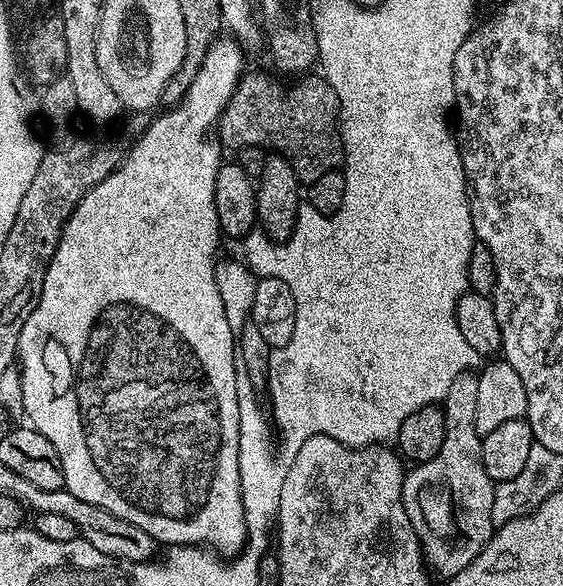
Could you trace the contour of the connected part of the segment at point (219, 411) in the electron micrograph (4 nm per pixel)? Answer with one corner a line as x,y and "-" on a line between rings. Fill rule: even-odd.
218,37
214,39
213,44
209,46
207,53
203,57
203,65
199,65
199,73
195,73
191,85
185,88
184,95
180,96
178,103
181,104
178,107
171,108
166,115
159,116
142,133
141,140
130,151
127,151
117,170
112,171
103,181
99,181
99,185
92,187
81,198
80,205
73,210
71,217
65,222
61,240
55,248
55,257
47,260
45,280
43,281
43,293
39,297
37,307
31,313
31,317
25,319
21,336
17,342
17,359
19,360
19,370
22,377
22,399
23,405
25,406
24,418
39,433
43,433
43,437
47,437
47,441
51,441
51,445
55,445
55,453
59,453
59,461
63,465
63,477
65,478
64,490
75,493
75,497
79,497
79,501
87,501
91,505
99,505
103,509
115,513
115,517
123,517
123,521
131,521
135,525
139,525
139,529
143,529
147,534
152,535
158,544
208,545
212,550
225,557
236,556
239,551
239,545
244,544
246,540
245,510
243,509
243,501
241,500
241,474
239,473
239,401
237,400
239,359
235,354
235,329
227,321
227,313
223,309
223,297
219,297
219,285
215,285
215,264
219,259
219,256
217,256
217,242
223,239
223,232
217,220
217,214
215,213
215,177
221,168
223,156
221,156
222,148
216,142
213,144
209,140
209,130
212,127
214,130
218,126
220,117
225,111
227,101
231,101
231,97
237,88
237,82
241,80
241,76
246,70
245,58
247,58
246,52
242,50
242,47
236,39
232,37
226,37
226,39
224,37

